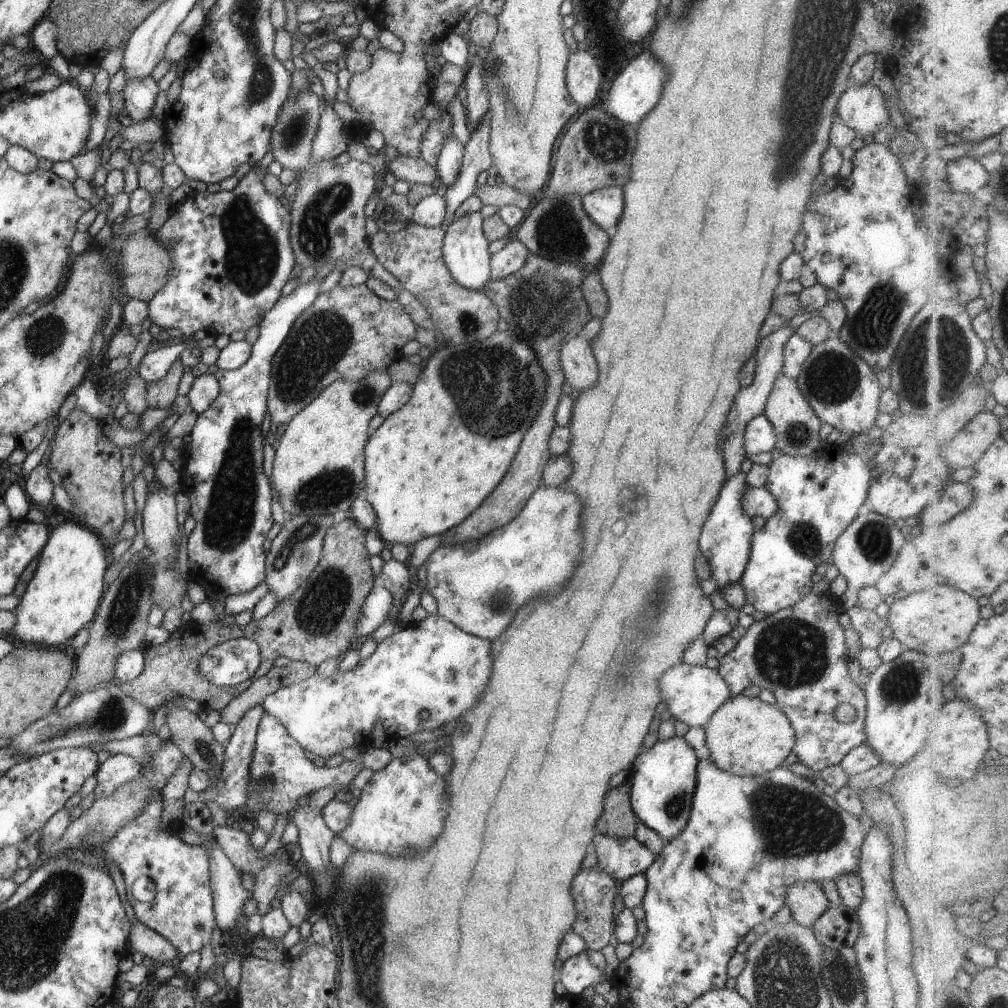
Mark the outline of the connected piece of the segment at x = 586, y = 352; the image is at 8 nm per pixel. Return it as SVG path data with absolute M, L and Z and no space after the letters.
M575 334L560 345L558 356L563 376L573 388L579 390L593 384L597 368L587 340Z

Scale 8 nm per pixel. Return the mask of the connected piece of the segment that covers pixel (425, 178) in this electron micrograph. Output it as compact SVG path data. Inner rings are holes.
M399 155L389 164L388 169L391 170L396 179L411 185L414 183L433 185L433 182L438 180L438 173L434 166L420 157L408 158Z

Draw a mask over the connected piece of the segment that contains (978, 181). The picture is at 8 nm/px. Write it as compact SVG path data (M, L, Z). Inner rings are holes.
M964 157L948 164L948 180L944 186L950 191L975 194L989 185L990 174L975 157Z

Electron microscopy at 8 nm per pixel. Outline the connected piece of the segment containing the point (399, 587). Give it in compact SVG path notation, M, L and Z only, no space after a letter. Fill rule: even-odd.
M387 560L381 566L381 569L374 576L374 587L382 587L387 590L393 599L401 601L405 600L404 594L409 590L410 576L406 564L396 562L395 560Z

